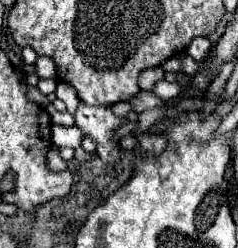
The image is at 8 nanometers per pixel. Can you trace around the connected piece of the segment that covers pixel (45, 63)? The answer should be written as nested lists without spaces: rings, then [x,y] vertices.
[[[38,56],[38,60],[36,60],[36,72],[38,72],[40,78],[58,78],[56,64],[48,56]]]

